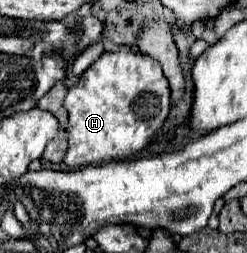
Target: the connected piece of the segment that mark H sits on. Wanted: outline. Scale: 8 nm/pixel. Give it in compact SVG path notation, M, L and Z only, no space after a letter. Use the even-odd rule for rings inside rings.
M121 47L119 51L105 51L79 77L79 83L73 85L65 97L65 109L69 113L69 149L65 155L65 163L69 167L85 167L105 161L123 161L145 149L169 115L169 95L169 83L157 61L129 47Z

